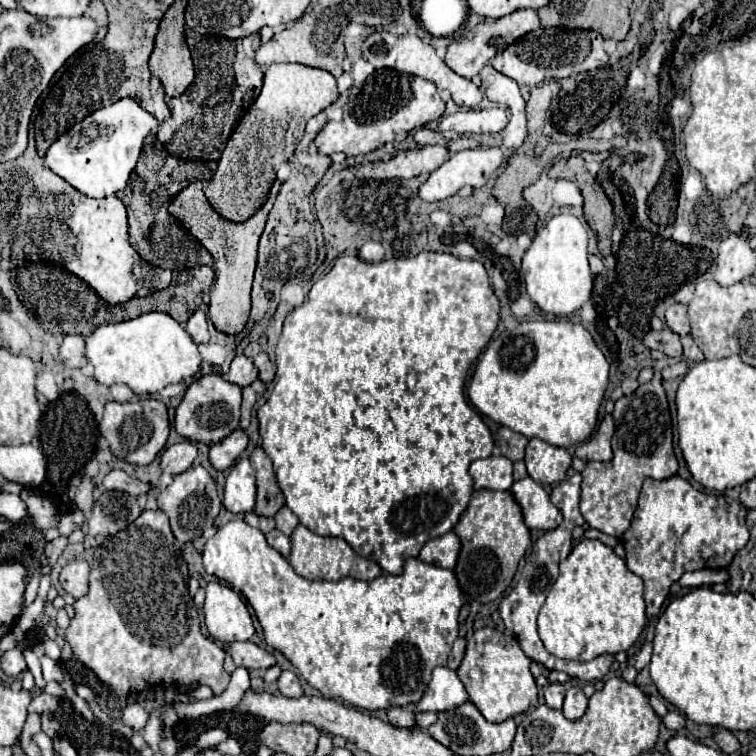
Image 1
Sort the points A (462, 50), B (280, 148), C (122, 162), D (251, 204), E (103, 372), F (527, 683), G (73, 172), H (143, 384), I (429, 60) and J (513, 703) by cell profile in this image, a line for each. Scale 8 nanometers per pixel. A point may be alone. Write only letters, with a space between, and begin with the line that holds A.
A
B D
C G
E H
F J
I

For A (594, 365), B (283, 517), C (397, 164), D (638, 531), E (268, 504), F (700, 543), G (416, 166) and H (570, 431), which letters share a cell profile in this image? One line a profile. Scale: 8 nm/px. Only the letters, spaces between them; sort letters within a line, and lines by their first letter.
A H
B
C G
D F
E

